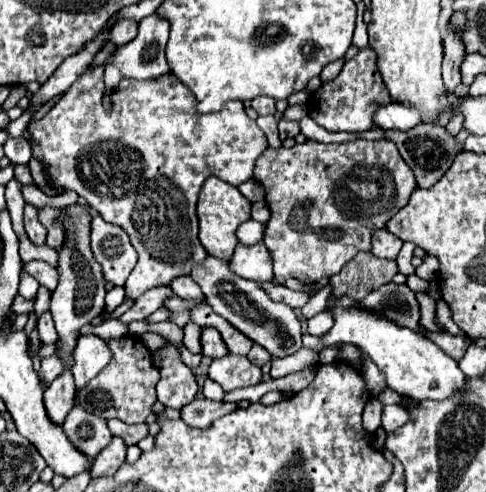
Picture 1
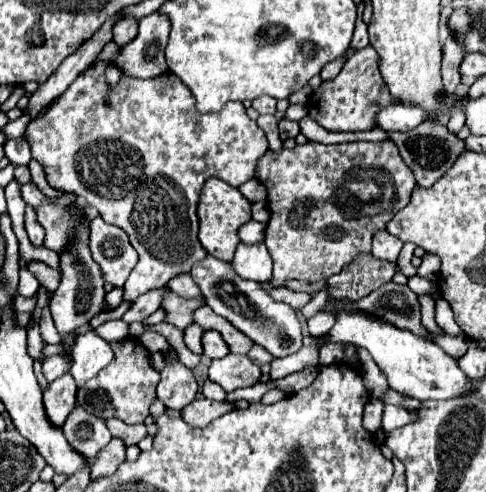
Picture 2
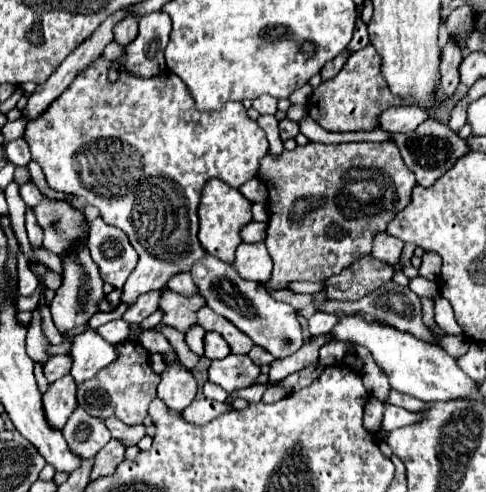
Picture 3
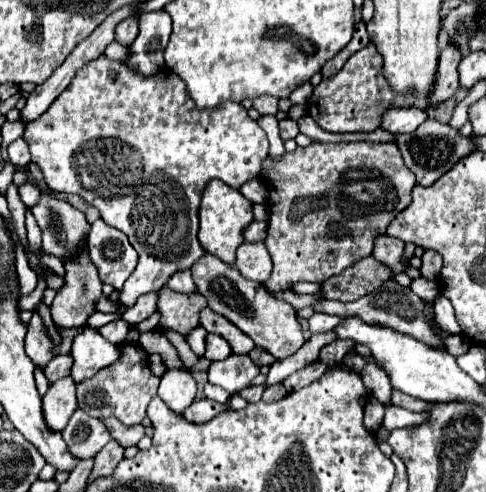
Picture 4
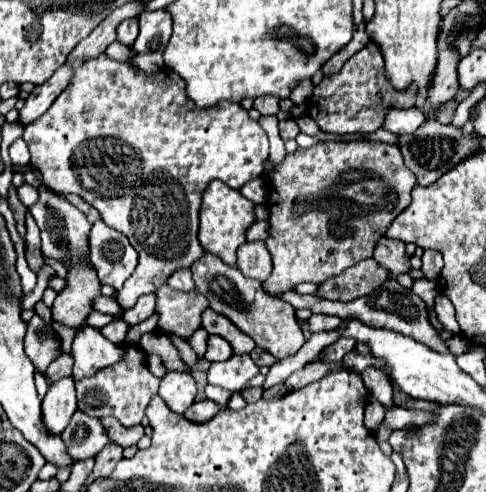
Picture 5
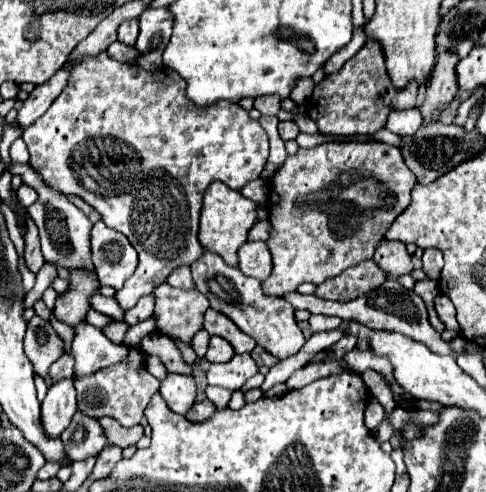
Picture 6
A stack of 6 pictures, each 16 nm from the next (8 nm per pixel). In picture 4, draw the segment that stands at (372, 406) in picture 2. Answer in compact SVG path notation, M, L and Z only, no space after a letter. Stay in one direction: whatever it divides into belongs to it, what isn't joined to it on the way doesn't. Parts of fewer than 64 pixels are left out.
M370 398L364 410L364 426L370 432L376 432L382 426L382 418L384 418L384 404L378 402L376 398Z

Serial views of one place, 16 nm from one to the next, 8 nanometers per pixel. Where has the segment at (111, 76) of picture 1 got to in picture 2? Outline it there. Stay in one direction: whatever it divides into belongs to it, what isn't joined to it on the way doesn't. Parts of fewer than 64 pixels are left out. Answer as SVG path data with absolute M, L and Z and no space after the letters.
M158 12L150 14L150 16L144 16L140 20L140 30L138 30L138 36L128 42L126 46L122 46L118 50L118 54L108 60L108 66L106 66L106 84L108 86L116 86L116 82L122 78L122 76L132 76L132 78L156 78L156 76L162 76L166 70L168 70L168 64L166 64L166 58L164 58L164 48L166 48L166 42L168 42L168 32L170 32L170 22L166 16L160 16Z

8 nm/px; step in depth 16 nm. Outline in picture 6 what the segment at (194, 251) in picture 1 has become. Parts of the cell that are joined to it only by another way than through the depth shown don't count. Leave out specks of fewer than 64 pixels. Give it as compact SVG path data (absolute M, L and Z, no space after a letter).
M100 52L94 58L84 58L80 62L80 66L76 66L72 70L68 86L52 102L52 106L48 108L46 114L40 116L34 124L30 124L24 130L22 140L28 146L32 168L38 170L42 174L42 178L48 180L48 184L52 184L52 188L56 188L64 194L76 194L82 200L86 200L92 208L96 208L100 212L104 224L118 230L118 232L122 232L130 240L130 244L136 248L136 252L140 254L140 262L138 262L138 268L136 268L134 276L130 276L130 280L124 282L124 288L116 292L116 300L122 306L122 310L130 310L138 302L140 296L148 294L148 292L154 292L154 288L164 284L168 274L174 268L190 266L194 260L198 260L202 256L204 250L198 242L198 218L200 218L200 208L202 208L202 194L208 188L208 184L212 180L220 180L226 186L230 186L232 190L240 190L246 182L250 182L250 180L254 180L262 174L264 164L268 160L268 136L266 136L264 128L256 120L252 120L240 104L230 102L230 100L220 100L218 104L214 104L210 108L196 108L196 104L192 104L192 100L188 100L188 96L186 96L184 80L176 72L172 72L170 68L160 68L156 72L144 72L138 66L116 62L116 60L108 58L106 52Z

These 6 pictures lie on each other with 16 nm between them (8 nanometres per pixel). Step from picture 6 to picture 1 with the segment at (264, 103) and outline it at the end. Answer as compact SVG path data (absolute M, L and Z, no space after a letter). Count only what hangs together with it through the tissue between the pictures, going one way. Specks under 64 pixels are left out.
M260 96L260 98L254 98L252 100L252 108L258 112L258 114L274 114L276 108L274 108L274 100L268 98L268 96Z

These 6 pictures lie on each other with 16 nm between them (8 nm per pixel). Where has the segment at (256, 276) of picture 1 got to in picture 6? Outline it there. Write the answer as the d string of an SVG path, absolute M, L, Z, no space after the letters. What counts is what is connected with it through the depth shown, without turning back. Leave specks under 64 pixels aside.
M246 242L238 250L238 268L244 276L264 282L272 272L272 258L266 242Z

